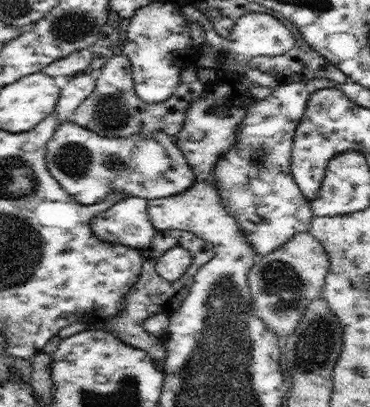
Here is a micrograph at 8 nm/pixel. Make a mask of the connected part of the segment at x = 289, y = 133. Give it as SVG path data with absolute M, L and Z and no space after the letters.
M314 78L305 83L279 84L270 96L254 99L246 117L238 123L234 145L214 166L222 204L238 218L238 228L258 257L274 252L292 236L311 228L314 211L292 176L291 148L310 94L334 86L332 80Z

